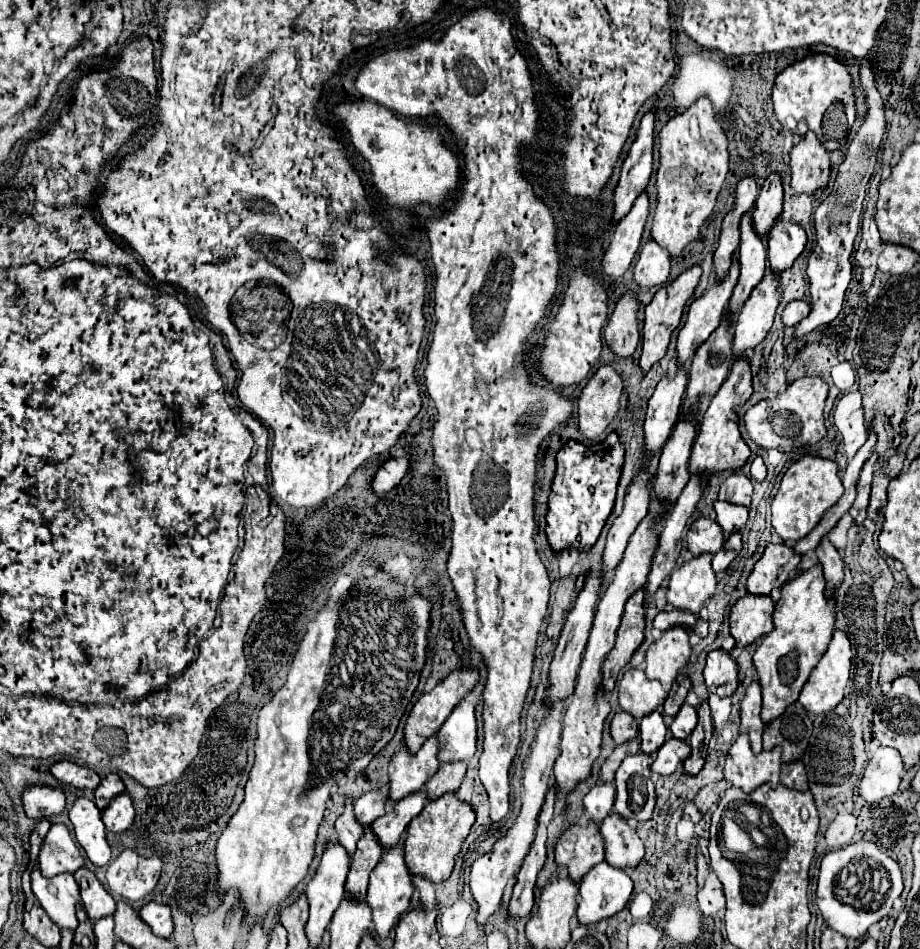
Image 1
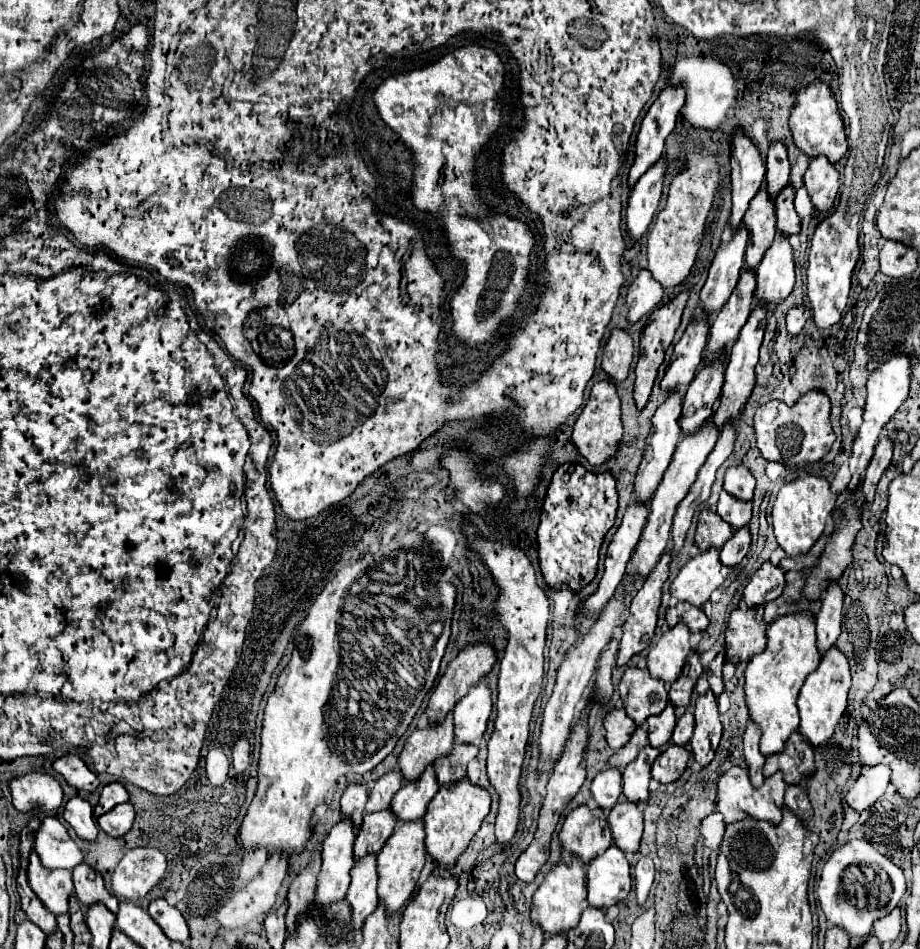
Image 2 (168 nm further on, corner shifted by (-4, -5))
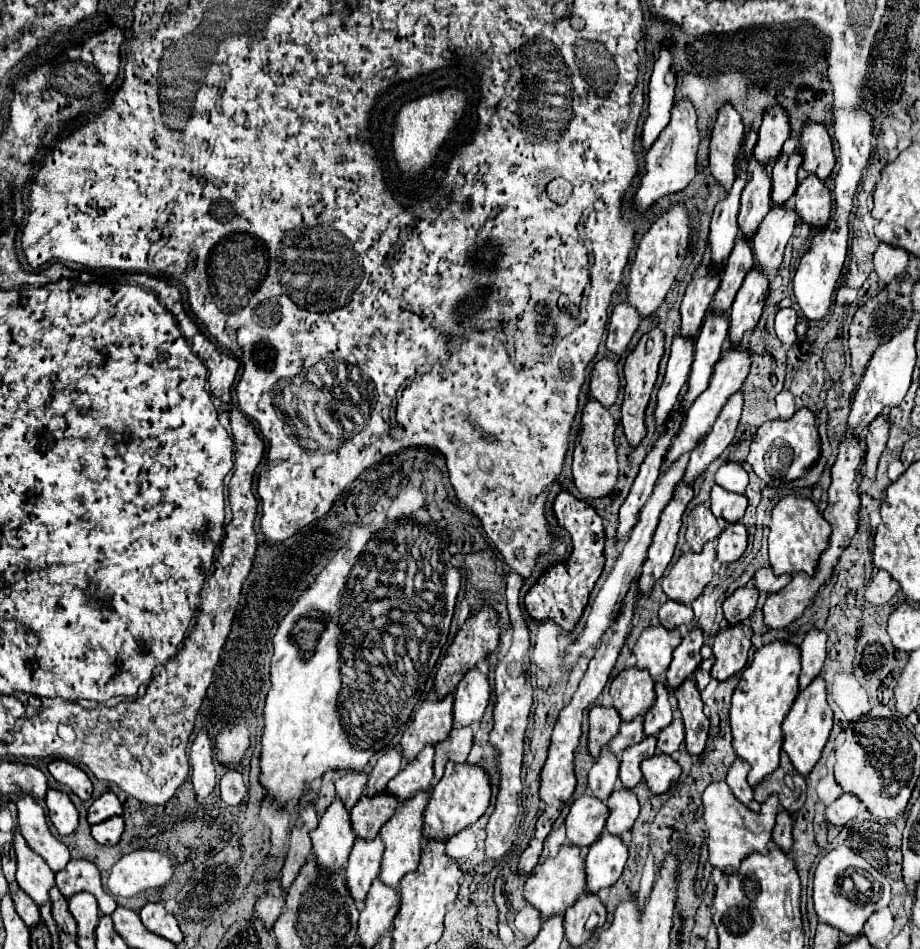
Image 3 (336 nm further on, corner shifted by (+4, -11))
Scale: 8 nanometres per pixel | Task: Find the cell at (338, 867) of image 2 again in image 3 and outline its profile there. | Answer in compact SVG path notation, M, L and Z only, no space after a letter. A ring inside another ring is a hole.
M336 799L322 815L318 829L310 835L314 845L314 859L320 869L334 873L344 871L356 835L350 827L350 813Z

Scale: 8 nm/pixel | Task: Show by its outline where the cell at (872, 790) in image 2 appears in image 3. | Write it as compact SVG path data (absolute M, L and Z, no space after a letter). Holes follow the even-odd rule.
M844 793L832 805L828 805L826 821L834 823L834 825L846 825L848 821L852 821L858 815L860 807L862 807L862 801L856 795Z

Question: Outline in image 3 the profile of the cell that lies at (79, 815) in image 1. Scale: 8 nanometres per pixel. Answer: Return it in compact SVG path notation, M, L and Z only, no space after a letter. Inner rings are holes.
M50 789L46 795L46 805L50 809L50 821L60 835L72 835L78 827L78 811L64 791Z

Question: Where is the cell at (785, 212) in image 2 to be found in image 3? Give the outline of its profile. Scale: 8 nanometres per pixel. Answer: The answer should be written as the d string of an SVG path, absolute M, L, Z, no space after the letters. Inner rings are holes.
M798 153L786 157L780 155L778 161L774 163L772 169L772 203L776 205L786 205L786 201L794 195L798 181L796 181L796 171L800 167L802 159Z

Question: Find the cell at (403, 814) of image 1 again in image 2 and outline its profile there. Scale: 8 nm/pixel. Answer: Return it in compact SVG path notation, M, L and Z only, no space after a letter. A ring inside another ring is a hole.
M428 765L428 769L424 769L424 777L420 777L420 781L412 781L412 785L408 785L408 783L402 785L402 789L396 793L396 797L392 797L390 809L400 821L422 819L428 803L438 793L438 789L440 789L440 785L436 781L434 767Z

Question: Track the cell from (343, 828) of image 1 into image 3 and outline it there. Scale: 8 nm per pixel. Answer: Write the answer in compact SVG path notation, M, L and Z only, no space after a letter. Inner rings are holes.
M348 771L346 775L342 775L338 781L336 781L336 791L338 791L338 799L344 803L346 809L352 809L358 799L364 795L366 791L366 773L360 771Z

